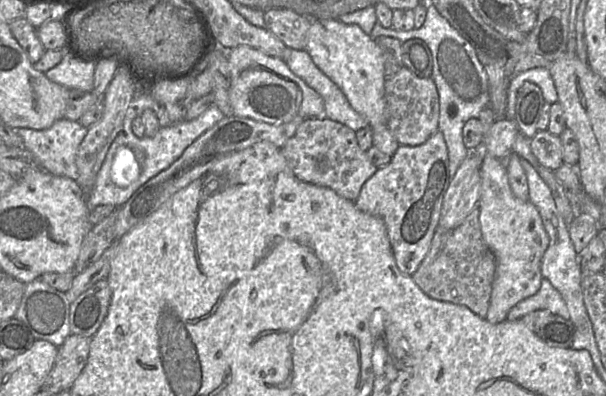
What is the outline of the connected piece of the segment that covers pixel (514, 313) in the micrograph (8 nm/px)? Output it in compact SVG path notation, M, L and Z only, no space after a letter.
M542 278L541 286L534 295L520 301L510 309L506 320L519 320L530 312L542 309L565 319L570 318L566 303L561 294L545 278Z

